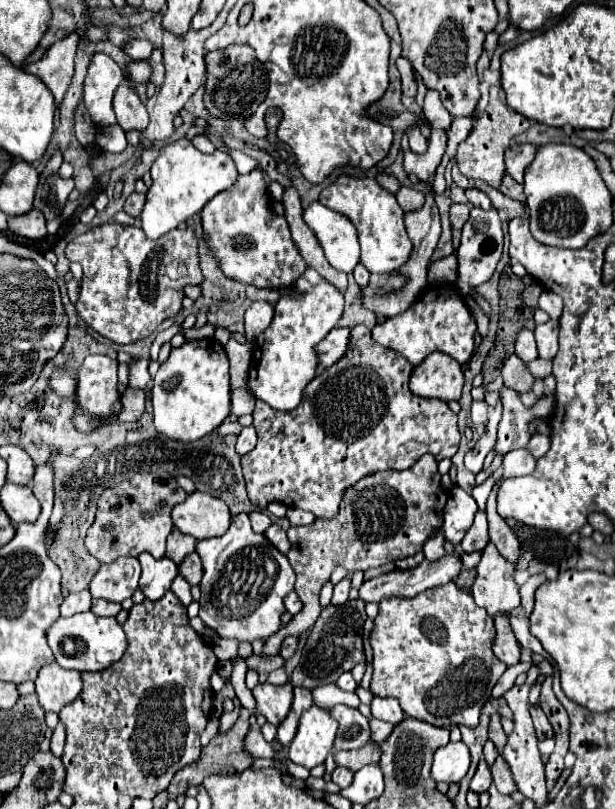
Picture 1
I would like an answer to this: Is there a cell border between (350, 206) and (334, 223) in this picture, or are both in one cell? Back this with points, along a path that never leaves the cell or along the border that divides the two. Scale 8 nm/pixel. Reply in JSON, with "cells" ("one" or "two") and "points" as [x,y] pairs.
{"cells":"two","points":[[318,200],[319,203],[328,207],[331,211],[336,211],[348,217],[357,228],[360,245],[359,264]]}

